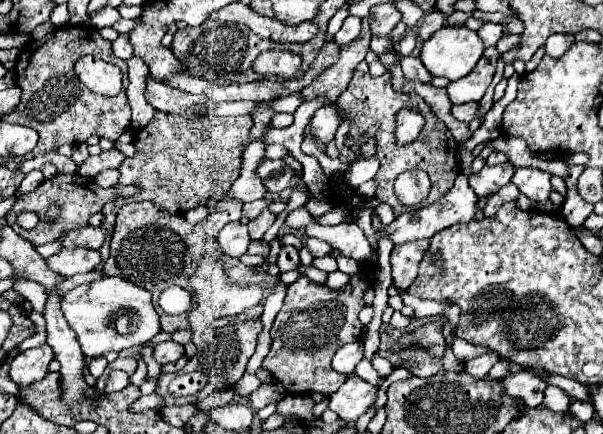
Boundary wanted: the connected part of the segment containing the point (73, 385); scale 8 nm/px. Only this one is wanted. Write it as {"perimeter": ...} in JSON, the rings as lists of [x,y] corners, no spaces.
{"perimeter":[[[92,270],[92,272],[88,272],[88,274],[78,274],[78,276],[66,278],[62,284],[58,284],[58,290],[54,290],[52,294],[48,294],[48,300],[46,300],[46,306],[44,306],[44,320],[46,320],[46,330],[48,330],[46,344],[56,352],[56,360],[58,360],[60,366],[62,366],[62,368],[60,368],[60,376],[62,376],[64,398],[66,398],[66,402],[70,402],[70,404],[80,402],[82,398],[86,398],[86,396],[84,396],[84,390],[88,388],[88,384],[84,382],[84,374],[82,374],[82,370],[84,370],[84,354],[82,354],[82,350],[80,350],[80,346],[78,346],[78,340],[76,340],[74,330],[68,326],[68,322],[66,322],[62,310],[60,310],[60,300],[62,300],[62,296],[64,296],[68,290],[72,290],[72,288],[84,284],[84,282],[98,280],[98,278],[102,278],[102,276],[104,276],[104,274],[102,274],[100,270]]]}

